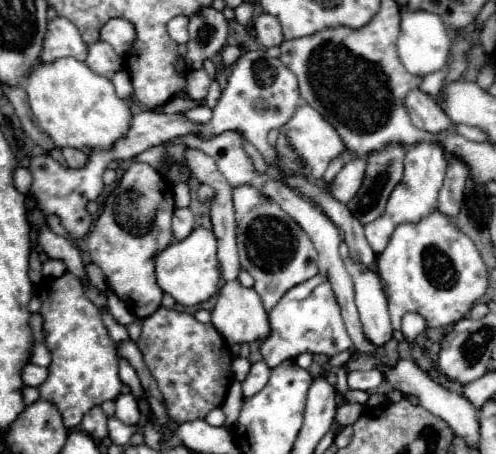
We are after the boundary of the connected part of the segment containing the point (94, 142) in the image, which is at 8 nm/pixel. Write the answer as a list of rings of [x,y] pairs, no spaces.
[[[76,58],[38,62],[26,76],[26,94],[40,128],[50,134],[58,148],[110,148],[128,130],[132,112],[114,92],[108,78],[92,72]]]

